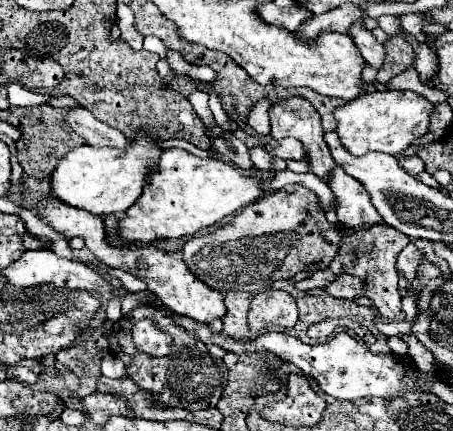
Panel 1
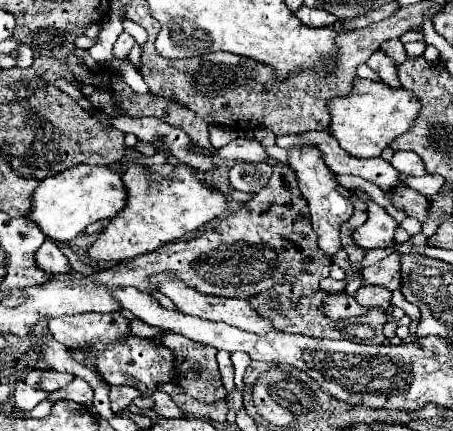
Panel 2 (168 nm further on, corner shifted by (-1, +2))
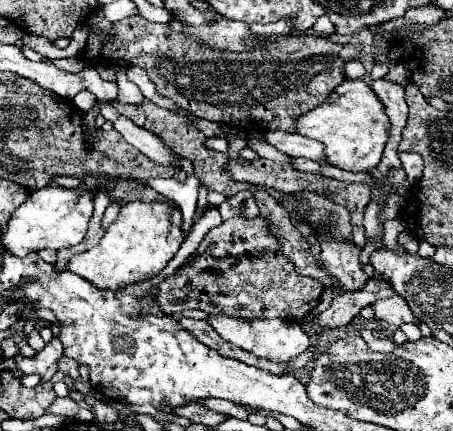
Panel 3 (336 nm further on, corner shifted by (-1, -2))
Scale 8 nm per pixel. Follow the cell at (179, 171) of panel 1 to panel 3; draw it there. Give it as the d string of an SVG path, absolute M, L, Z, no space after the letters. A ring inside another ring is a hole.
M131 201L121 207L117 221L107 229L107 233L101 237L99 245L73 255L67 269L71 273L81 275L83 279L89 279L99 289L123 289L125 285L147 281L161 273L161 269L175 257L179 251L185 233L181 229L181 209L167 205L167 201L159 203L143 203L143 201Z

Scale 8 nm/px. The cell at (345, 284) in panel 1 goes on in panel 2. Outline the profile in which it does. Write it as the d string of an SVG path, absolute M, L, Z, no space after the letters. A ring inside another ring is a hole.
M363 285L355 299L365 305L365 307L379 307L387 313L391 313L393 305L391 305L391 291L387 291L385 287L377 287L377 285Z

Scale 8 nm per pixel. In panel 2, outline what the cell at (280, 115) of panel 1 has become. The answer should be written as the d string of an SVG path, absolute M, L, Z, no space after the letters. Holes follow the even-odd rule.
M297 147L289 151L289 165L295 169L299 189L311 209L311 227L317 233L319 247L333 257L341 249L341 239L339 239L339 229L341 225L353 215L353 203L349 199L349 189L341 187L335 181L335 175L325 167L319 149L313 147Z

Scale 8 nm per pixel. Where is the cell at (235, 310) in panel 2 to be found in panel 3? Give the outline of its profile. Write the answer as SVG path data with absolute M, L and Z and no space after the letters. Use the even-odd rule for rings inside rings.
M219 313L219 315L209 315L207 323L225 341L229 341L257 357L275 361L275 363L285 363L285 361L297 357L299 353L303 353L311 345L311 339L303 333L303 329L297 321L287 321L287 319L279 319L279 317L275 317L275 319L243 319L243 317L231 317L231 315Z

